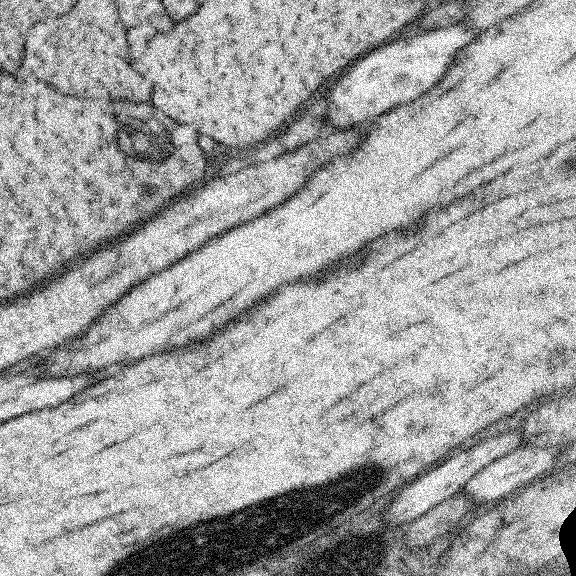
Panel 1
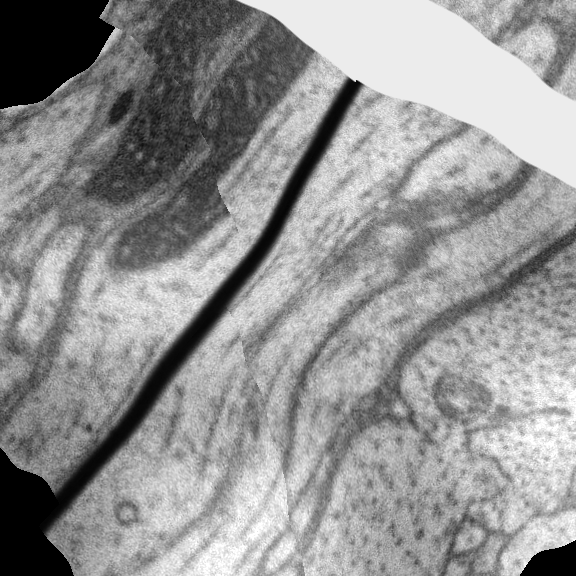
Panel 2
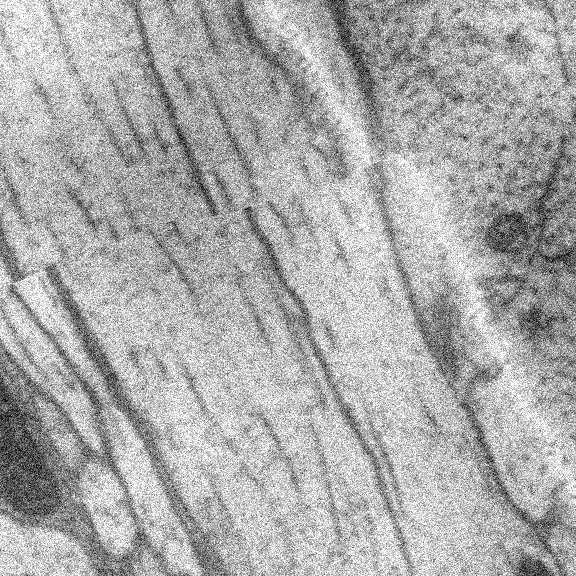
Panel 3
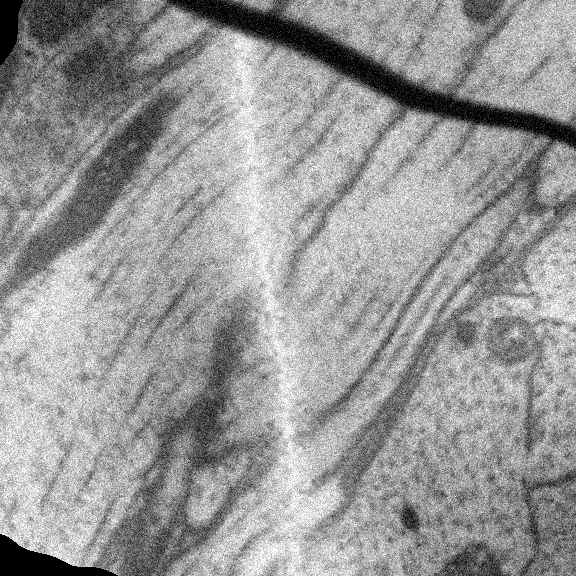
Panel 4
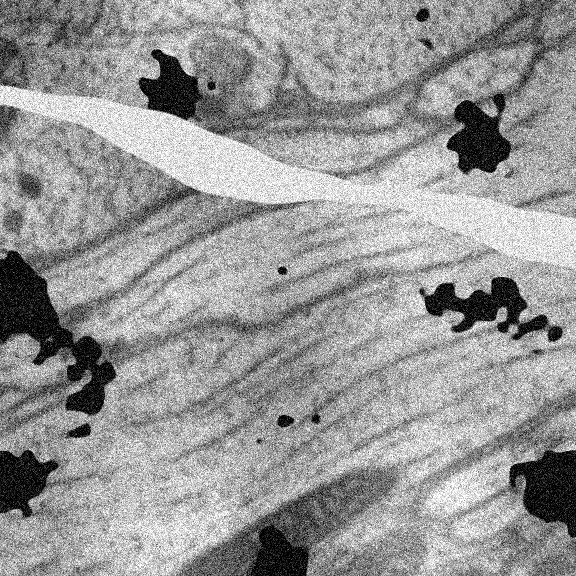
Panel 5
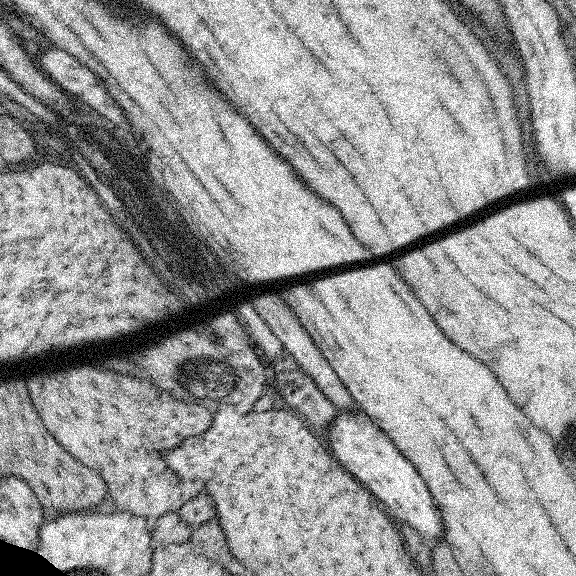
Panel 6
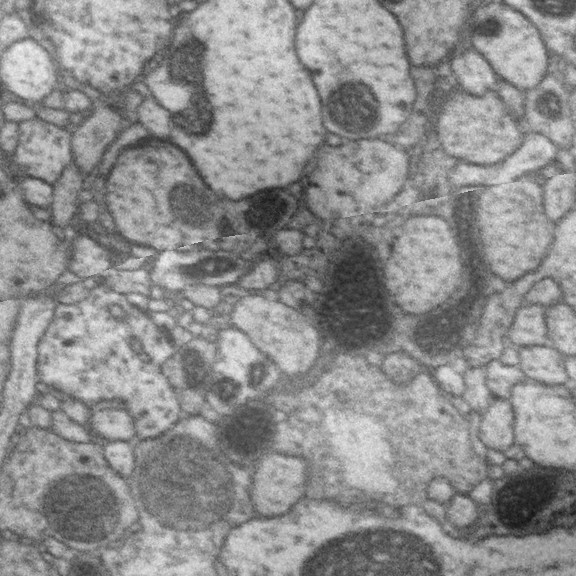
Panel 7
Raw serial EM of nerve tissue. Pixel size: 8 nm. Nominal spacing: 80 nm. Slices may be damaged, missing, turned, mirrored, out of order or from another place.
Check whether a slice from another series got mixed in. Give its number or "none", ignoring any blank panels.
7

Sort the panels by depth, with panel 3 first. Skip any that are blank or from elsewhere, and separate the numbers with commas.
3, 6, 4, 5, 1, 2

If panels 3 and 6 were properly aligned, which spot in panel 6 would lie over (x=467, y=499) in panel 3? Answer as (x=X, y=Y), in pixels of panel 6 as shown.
(x=445, y=447)

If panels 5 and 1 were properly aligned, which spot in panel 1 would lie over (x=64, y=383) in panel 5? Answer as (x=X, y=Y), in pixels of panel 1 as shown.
(x=2, y=424)

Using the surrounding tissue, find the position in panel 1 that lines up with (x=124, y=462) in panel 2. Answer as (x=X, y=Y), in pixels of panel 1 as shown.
(x=468, y=254)

